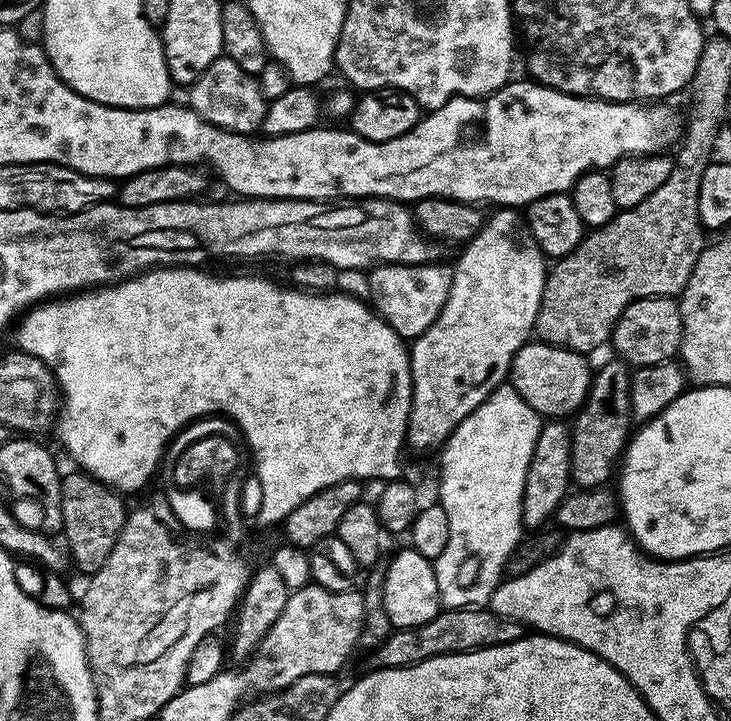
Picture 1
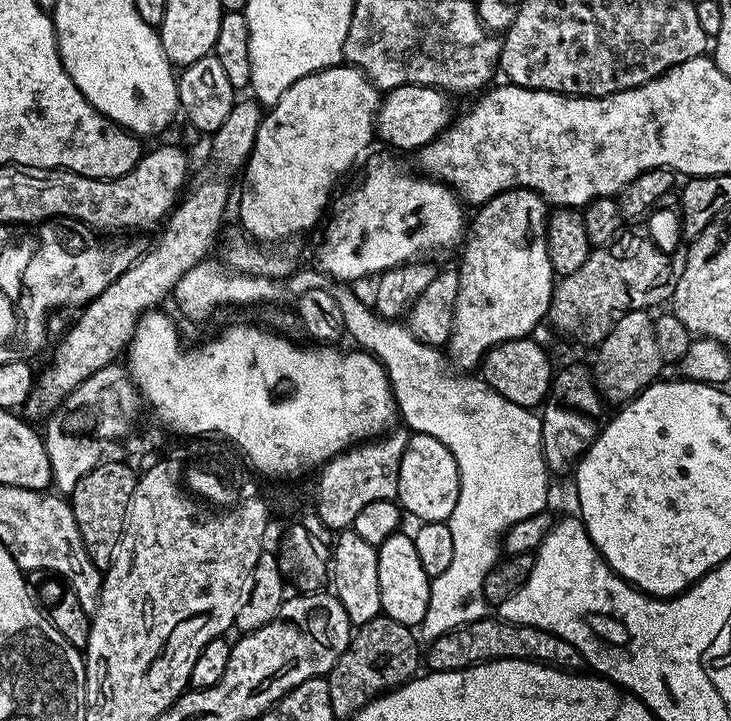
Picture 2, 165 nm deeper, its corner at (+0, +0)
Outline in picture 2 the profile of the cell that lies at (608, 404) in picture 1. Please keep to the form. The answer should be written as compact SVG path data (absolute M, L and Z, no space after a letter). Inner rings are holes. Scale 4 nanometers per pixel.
M647 311L628 312L619 316L616 325L608 331L604 341L595 349L596 384L600 394L609 405L623 406L644 388L661 379L660 371L666 367L663 353L660 352L656 337L656 320Z

